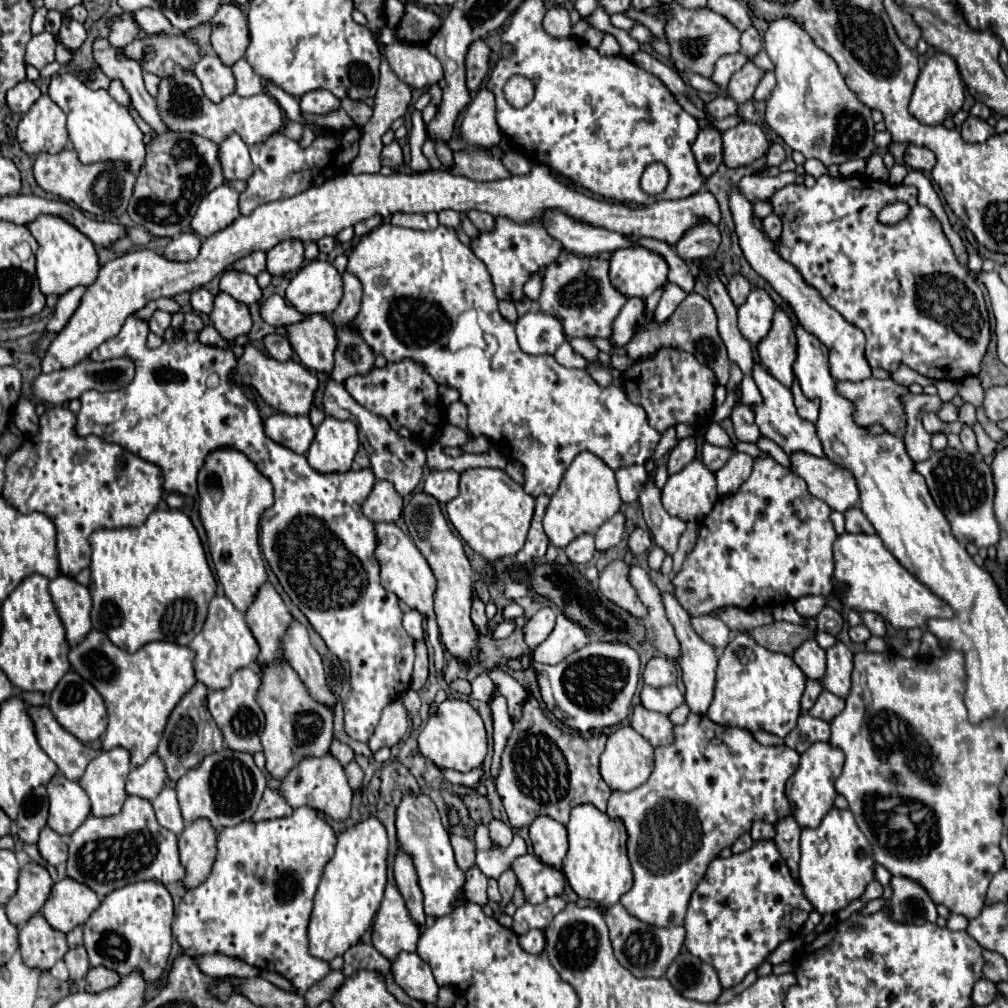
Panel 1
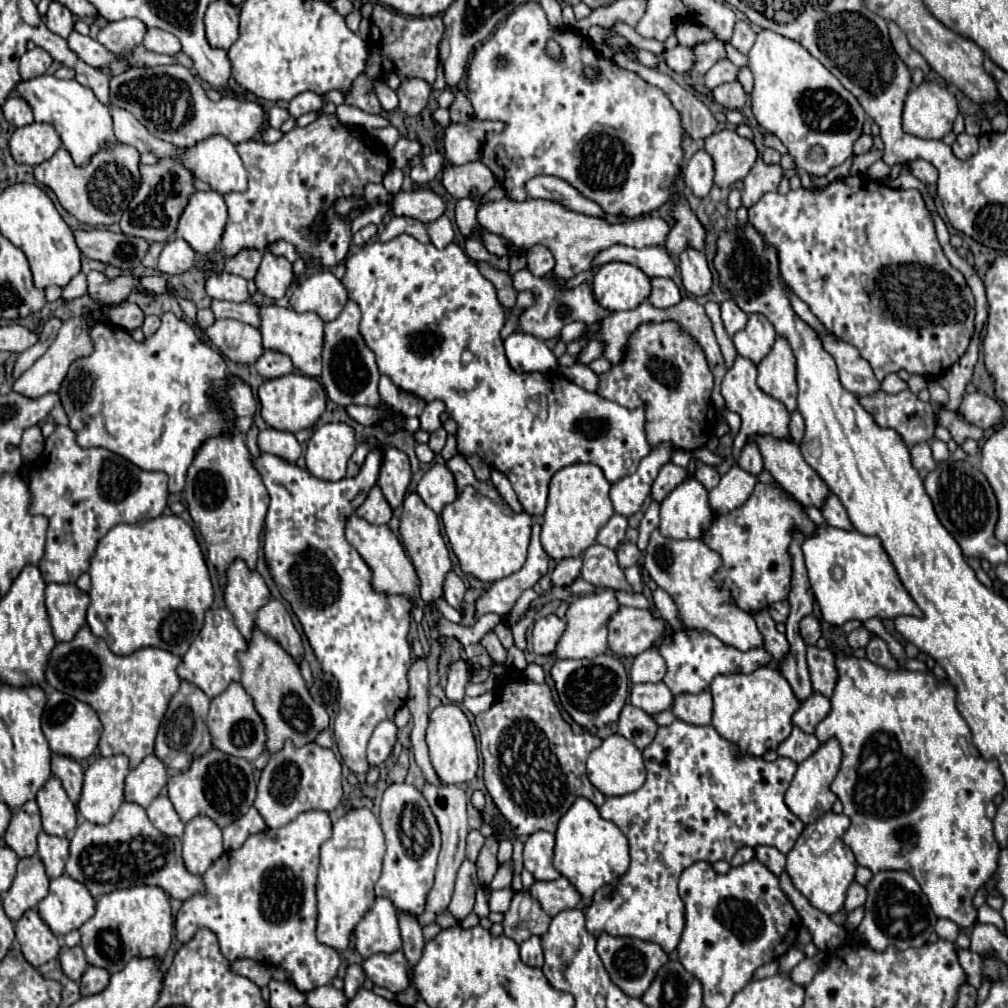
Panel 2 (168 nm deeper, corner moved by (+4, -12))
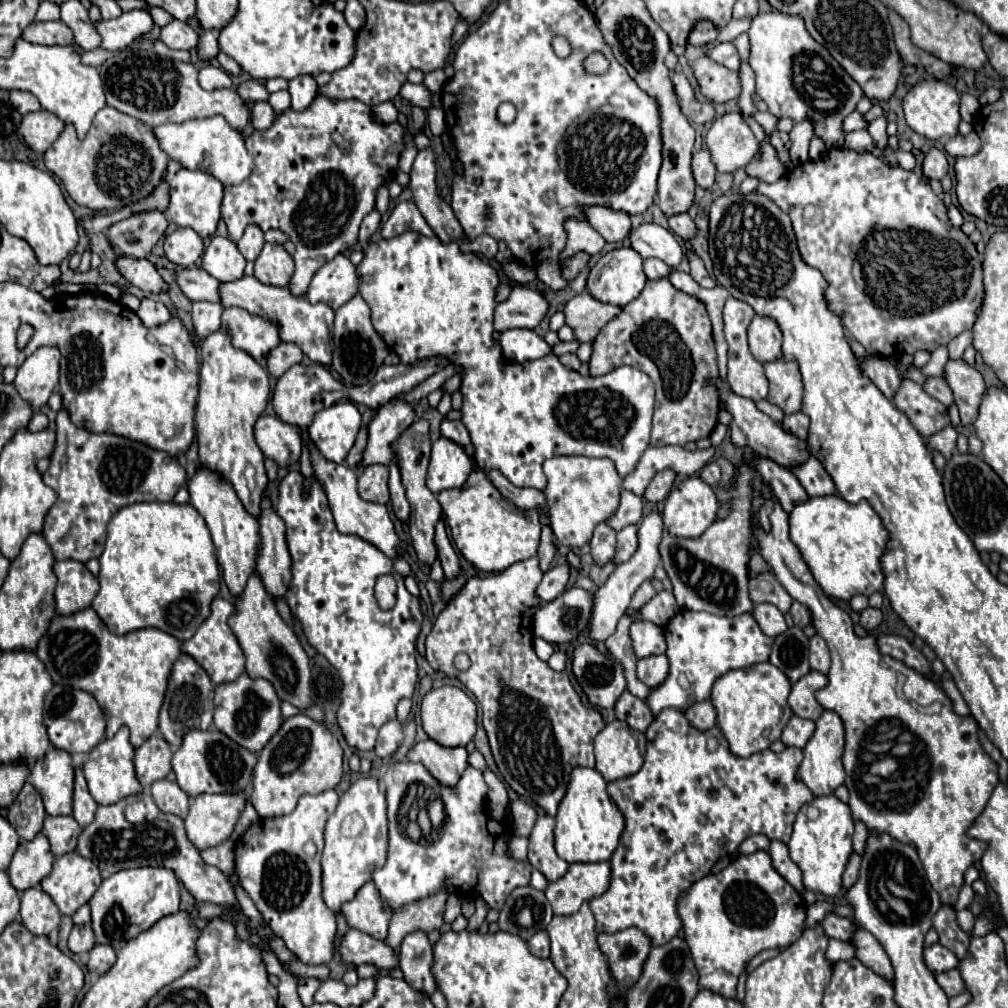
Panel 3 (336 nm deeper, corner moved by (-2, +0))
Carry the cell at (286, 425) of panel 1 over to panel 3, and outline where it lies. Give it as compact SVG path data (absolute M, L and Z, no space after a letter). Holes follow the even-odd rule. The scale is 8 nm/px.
M260 416L254 426L254 436L264 456L270 456L278 466L290 466L300 460L300 432L278 416Z

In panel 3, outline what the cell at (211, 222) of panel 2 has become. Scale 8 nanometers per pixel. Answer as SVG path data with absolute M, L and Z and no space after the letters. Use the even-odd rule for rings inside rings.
M180 170L170 180L170 206L166 210L166 218L176 222L178 226L190 226L202 238L210 238L216 234L216 226L220 222L220 208L224 186L212 174L202 170Z

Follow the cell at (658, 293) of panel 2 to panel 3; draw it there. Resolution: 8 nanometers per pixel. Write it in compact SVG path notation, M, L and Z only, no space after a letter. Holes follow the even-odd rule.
M648 258L644 260L644 272L648 276L648 280L662 280L662 278L668 278L672 274L674 268L668 268L668 264L664 264L662 260L656 260L656 258Z

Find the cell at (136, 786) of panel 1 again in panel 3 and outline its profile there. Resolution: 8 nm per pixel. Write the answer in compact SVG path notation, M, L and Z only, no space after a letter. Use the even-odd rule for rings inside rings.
M150 736L140 748L136 748L134 768L136 768L136 778L144 790L148 790L152 782L168 776L168 772L172 770L170 760L172 760L172 750L162 736Z

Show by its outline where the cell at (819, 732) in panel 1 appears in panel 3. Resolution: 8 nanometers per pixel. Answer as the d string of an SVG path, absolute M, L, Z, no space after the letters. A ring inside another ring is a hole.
M792 716L790 722L786 724L784 732L782 732L782 742L786 746L796 746L796 748L804 748L808 744L808 740L812 738L816 730L816 724L812 720L804 720L800 716Z

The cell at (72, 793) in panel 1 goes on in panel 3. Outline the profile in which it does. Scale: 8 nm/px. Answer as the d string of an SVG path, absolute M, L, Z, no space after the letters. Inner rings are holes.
M56 748L50 750L42 762L32 766L30 780L42 794L46 812L50 816L68 816L72 812L74 768L68 752Z

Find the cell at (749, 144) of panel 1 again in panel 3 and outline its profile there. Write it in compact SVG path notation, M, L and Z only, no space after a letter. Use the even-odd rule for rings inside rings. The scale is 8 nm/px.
M730 112L730 114L724 114L722 118L714 120L714 124L710 126L710 130L706 134L706 146L712 152L712 160L718 168L718 172L730 172L732 174L732 172L736 172L738 168L744 168L750 162L750 158L758 150L758 140L752 134L752 130L748 128L748 124L744 122L742 114Z

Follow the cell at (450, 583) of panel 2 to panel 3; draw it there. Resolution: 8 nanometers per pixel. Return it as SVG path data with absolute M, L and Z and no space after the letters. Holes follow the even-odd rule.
M440 520L438 526L436 526L436 546L438 546L438 560L442 562L442 568L444 568L444 578L446 580L454 580L458 574L460 574L460 560L458 560L458 554L456 550L452 548L448 536L446 536L446 530L444 530L444 522Z

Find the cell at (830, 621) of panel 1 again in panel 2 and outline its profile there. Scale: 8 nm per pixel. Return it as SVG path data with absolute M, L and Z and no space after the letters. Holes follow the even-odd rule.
M804 616L800 620L800 636L806 644L816 644L816 640L820 638L820 622L814 618L814 616Z

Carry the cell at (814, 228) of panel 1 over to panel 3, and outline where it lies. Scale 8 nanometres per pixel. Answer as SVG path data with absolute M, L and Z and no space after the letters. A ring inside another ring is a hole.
M836 148L826 152L818 162L806 162L794 168L782 182L760 182L756 190L768 196L782 212L790 216L802 260L820 270L828 282L824 290L828 306L842 318L842 326L868 350L868 354L880 354L880 358L898 360L902 354L916 354L918 350L932 352L938 346L946 346L964 330L972 330L972 324L976 322L976 310L982 304L982 266L978 262L976 246L962 230L954 230L950 226L942 200L928 184L920 182L920 176L920 168L908 172L904 168L884 164L874 154L858 154ZM808 206L814 206L816 210L820 208L818 216L812 220L804 218L804 210ZM872 234L882 234L886 240L884 244L888 244L888 250L892 250L896 290L894 306L890 312L886 312L886 316L872 308L870 296L864 294L852 278L856 250Z

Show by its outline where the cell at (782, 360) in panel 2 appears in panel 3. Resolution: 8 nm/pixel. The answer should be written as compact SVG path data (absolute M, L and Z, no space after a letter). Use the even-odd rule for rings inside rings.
M778 360L766 362L766 378L770 382L768 400L784 410L784 414L792 414L800 410L802 404L802 376L800 368L794 360Z

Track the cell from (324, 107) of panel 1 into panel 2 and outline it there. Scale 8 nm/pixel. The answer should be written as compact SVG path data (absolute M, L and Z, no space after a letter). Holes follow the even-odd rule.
M302 92L302 94L298 94L298 96L294 96L294 98L290 100L288 112L290 112L292 118L298 118L298 116L302 116L302 114L306 114L306 112L320 110L322 104L324 104L324 102L322 102L322 98L320 98L318 94L314 94L314 92Z

